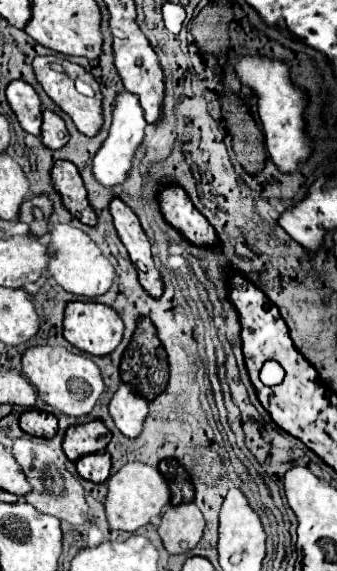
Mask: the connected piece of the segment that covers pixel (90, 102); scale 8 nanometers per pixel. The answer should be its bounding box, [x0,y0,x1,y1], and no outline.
[34,56,104,138]

